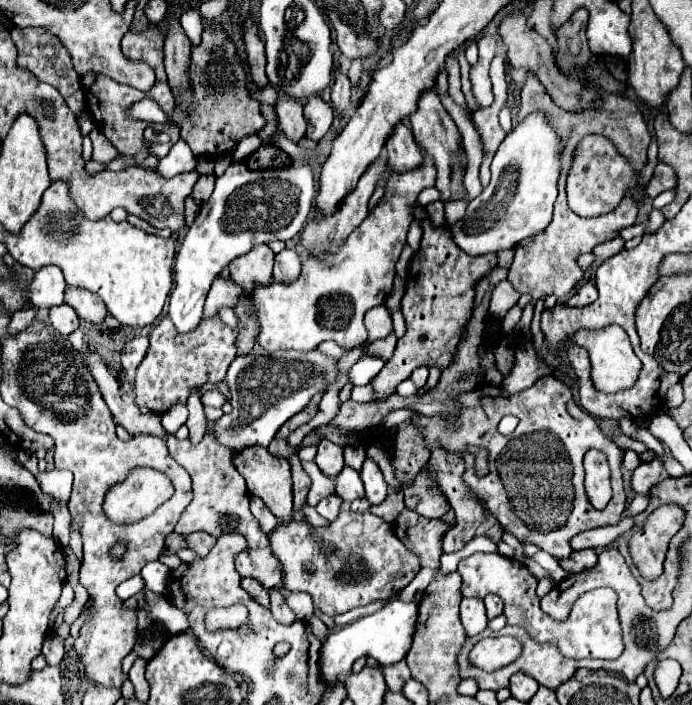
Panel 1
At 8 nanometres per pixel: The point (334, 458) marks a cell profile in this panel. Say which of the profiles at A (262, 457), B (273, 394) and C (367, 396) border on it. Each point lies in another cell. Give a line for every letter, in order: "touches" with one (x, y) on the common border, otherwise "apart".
A: apart
B: apart
C: apart

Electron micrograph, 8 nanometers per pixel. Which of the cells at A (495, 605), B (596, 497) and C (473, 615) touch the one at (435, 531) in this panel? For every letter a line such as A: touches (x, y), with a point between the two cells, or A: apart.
A: apart
B: apart
C: apart

